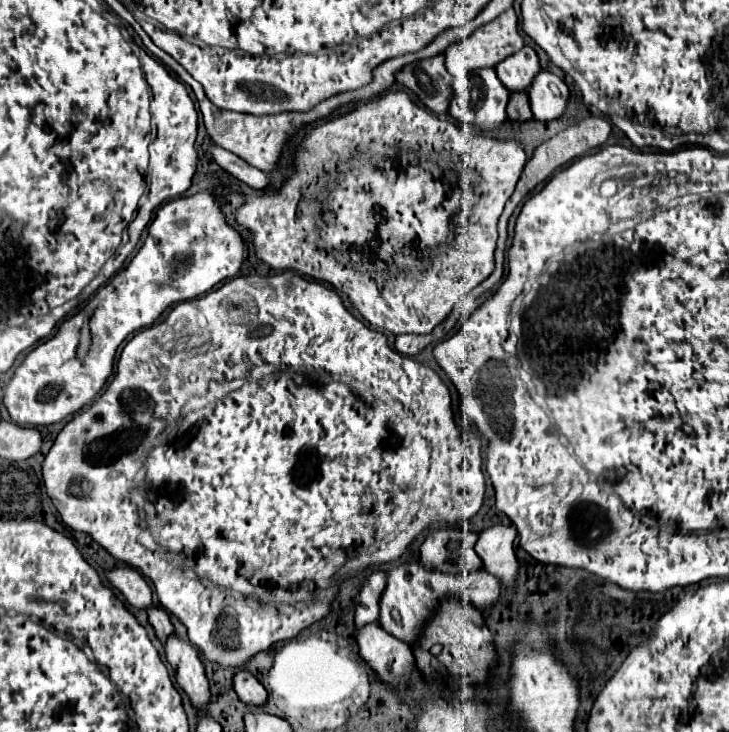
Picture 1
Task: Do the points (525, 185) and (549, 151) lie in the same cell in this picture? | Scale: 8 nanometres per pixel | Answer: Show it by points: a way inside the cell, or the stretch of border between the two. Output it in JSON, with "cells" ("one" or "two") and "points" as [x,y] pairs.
{"cells":"one","points":[[547,166],[551,156]]}

